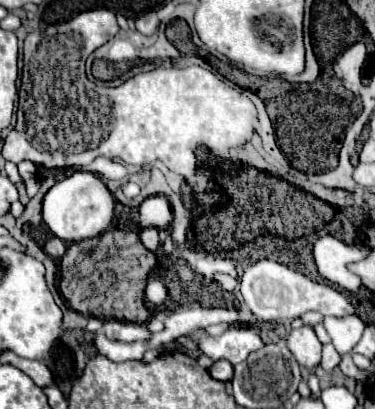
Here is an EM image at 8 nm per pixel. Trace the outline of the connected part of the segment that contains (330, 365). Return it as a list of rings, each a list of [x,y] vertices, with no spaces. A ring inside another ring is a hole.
[[[329,342],[329,344],[323,344],[323,358],[321,358],[321,368],[325,372],[333,372],[341,362],[341,354],[335,350],[335,346]]]

